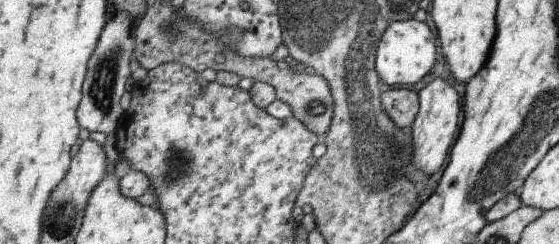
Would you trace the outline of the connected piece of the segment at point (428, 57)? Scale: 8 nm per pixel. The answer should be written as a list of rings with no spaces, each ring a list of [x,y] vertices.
[[[411,17],[390,22],[380,34],[374,54],[374,69],[381,83],[403,86],[419,82],[435,62],[435,38],[427,24]]]

